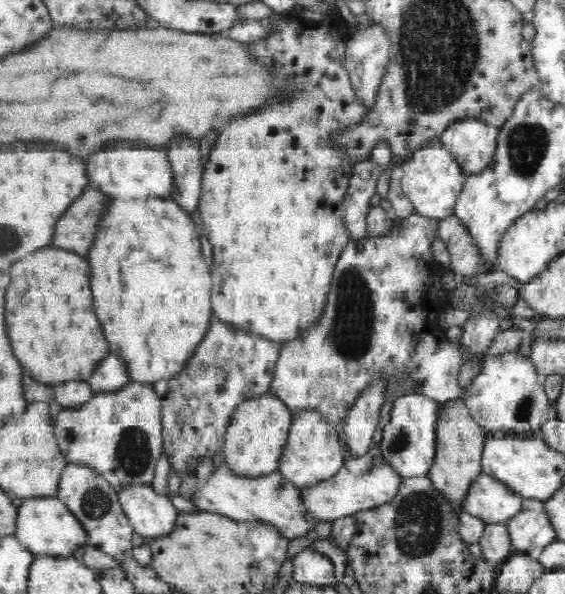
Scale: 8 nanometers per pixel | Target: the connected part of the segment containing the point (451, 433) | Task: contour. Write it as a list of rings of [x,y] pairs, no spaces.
[[[453,400],[448,404],[440,404],[439,419],[436,421],[436,452],[429,479],[433,486],[441,491],[442,496],[461,513],[465,497],[468,496],[472,483],[481,475],[481,458],[485,443],[483,428],[473,420],[466,403]]]

